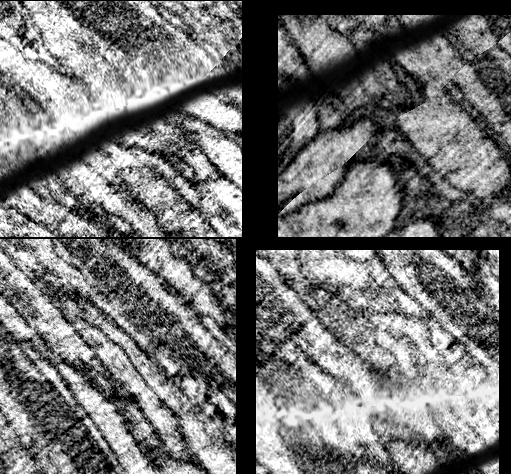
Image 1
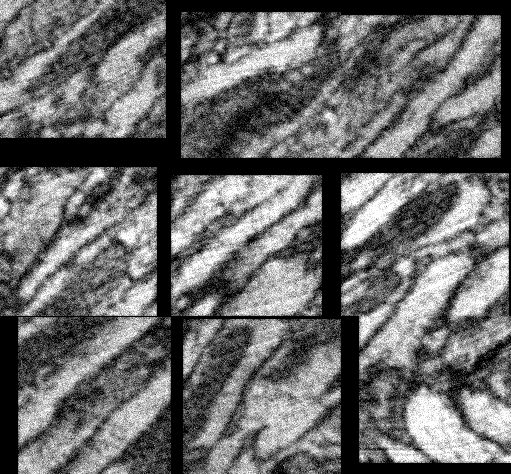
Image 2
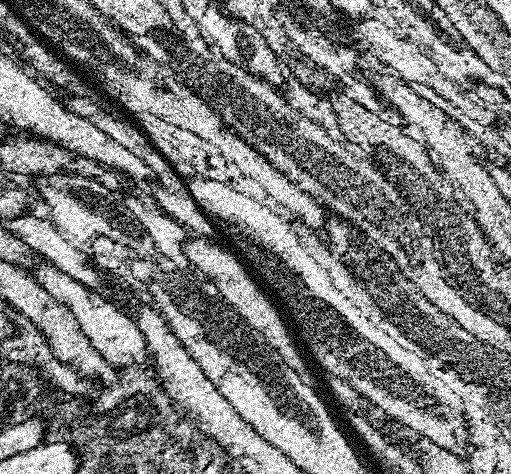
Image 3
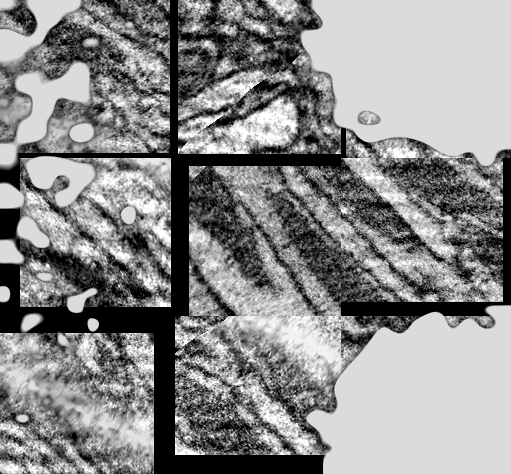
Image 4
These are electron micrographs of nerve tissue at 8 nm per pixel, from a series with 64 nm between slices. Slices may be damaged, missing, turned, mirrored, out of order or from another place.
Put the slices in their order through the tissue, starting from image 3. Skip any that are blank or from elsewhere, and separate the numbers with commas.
3, 4, 2, 1

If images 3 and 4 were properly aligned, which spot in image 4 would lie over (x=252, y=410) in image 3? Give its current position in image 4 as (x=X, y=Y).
(x=225, y=291)

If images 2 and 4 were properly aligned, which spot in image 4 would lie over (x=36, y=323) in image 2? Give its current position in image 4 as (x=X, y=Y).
(x=280, y=448)

